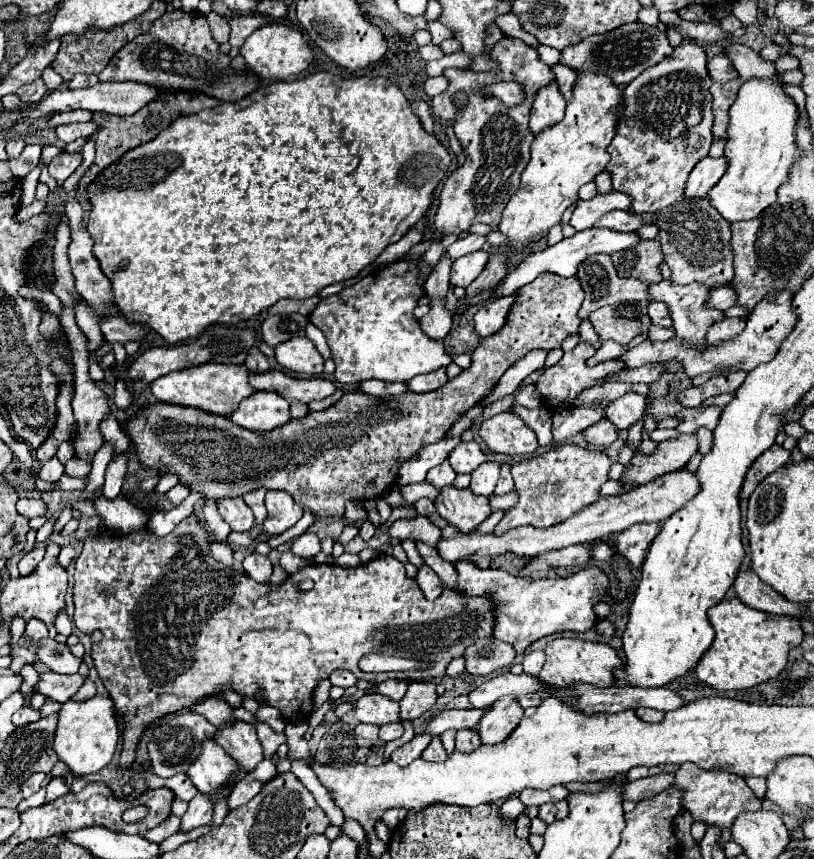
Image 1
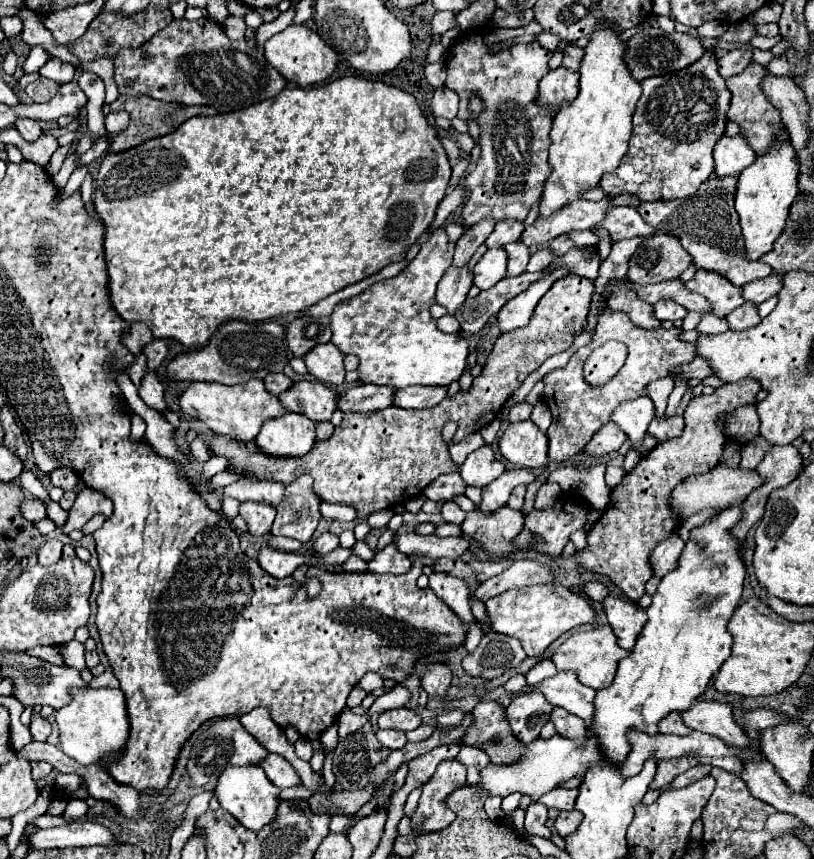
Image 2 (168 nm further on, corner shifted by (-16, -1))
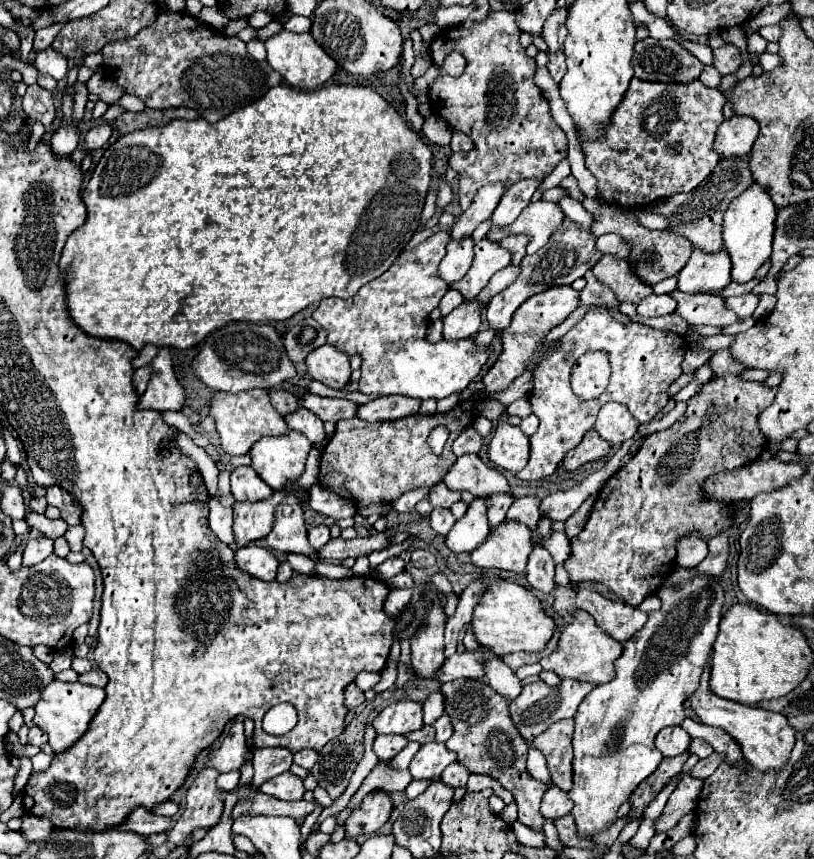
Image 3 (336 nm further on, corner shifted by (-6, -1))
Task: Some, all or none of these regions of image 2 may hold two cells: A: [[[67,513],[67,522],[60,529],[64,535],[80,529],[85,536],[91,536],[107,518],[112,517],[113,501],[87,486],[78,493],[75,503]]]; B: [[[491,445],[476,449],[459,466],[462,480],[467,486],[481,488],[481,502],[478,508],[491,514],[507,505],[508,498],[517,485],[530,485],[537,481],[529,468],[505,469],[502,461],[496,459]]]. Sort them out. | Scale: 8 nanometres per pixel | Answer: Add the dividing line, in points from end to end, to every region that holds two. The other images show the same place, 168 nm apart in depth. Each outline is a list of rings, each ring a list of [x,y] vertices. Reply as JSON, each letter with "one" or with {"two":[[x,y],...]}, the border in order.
{"A":{"two":[[106,518],[101,512],[97,512],[80,529]]},"B":{"two":[[505,469],[495,479],[481,488]]}}

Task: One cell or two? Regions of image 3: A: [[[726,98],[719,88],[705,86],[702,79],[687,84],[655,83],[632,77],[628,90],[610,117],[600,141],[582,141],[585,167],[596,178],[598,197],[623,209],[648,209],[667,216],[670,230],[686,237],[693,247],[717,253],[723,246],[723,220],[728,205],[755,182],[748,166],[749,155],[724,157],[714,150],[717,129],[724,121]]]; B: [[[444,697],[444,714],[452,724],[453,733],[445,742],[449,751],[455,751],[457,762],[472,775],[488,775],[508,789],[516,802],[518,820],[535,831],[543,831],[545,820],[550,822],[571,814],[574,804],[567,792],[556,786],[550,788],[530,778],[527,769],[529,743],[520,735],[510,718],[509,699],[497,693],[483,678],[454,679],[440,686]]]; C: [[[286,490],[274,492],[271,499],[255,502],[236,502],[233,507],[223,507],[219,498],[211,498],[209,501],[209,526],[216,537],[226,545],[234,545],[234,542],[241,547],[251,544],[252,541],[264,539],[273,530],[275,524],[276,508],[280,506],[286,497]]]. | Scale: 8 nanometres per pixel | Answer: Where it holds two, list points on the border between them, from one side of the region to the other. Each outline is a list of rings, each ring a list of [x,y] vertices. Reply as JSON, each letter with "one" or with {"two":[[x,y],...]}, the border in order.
{"A":{"two":[[721,158],[706,178],[693,189],[659,199],[647,208]]},"B":{"two":[[548,788],[543,793],[539,809],[545,819]]},"C":{"two":[[232,507],[231,529],[235,541]]}}

